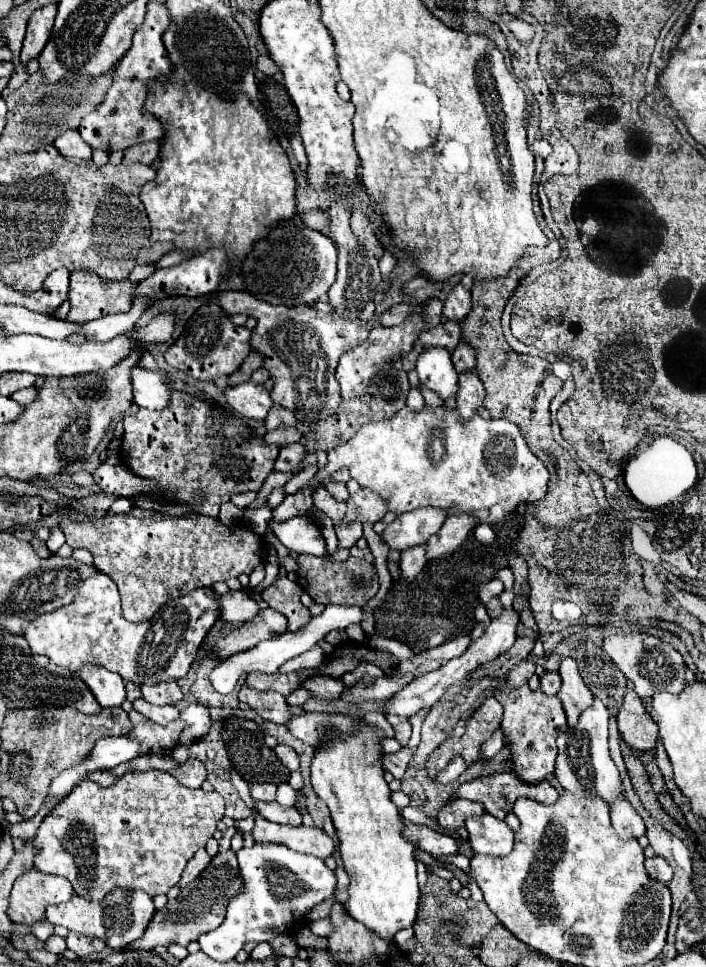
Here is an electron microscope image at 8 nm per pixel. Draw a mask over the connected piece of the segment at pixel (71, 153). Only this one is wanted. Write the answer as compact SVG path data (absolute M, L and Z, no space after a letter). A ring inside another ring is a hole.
M77 129L63 131L53 141L53 145L59 149L61 155L65 155L71 161L87 161L87 159L91 159L91 147L83 141L83 137L79 135Z

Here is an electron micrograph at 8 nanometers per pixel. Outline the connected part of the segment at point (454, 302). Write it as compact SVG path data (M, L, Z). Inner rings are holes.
M461 283L455 285L451 289L451 293L445 299L445 307L443 307L443 315L447 319L465 319L467 313L471 311L471 293L469 289L465 289Z

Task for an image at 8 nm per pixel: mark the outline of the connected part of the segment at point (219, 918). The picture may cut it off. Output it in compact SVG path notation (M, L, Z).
M229 849L227 853L217 853L213 861L207 865L207 869L191 881L179 897L171 899L165 909L155 911L155 917L151 919L151 925L147 925L141 939L133 941L129 949L135 951L153 951L157 945L169 947L171 943L179 943L181 947L187 947L191 941L199 939L199 933L207 933L223 923L225 917L225 903L229 905L231 897L235 897L243 889L243 877L239 875L239 865L235 853Z

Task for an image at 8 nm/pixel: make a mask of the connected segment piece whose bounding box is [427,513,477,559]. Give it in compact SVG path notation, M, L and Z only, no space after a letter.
M467 513L447 517L443 527L427 541L427 557L435 559L441 555L453 553L467 539L467 535L475 525L477 525L477 519Z

